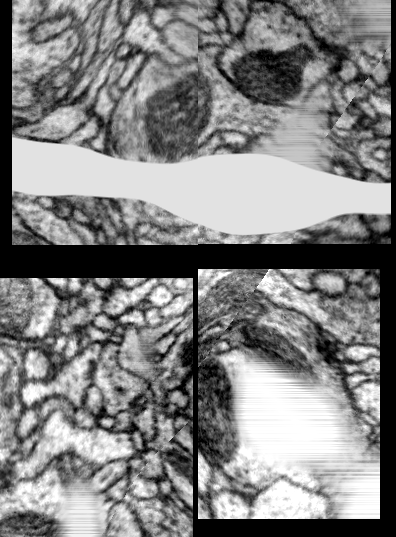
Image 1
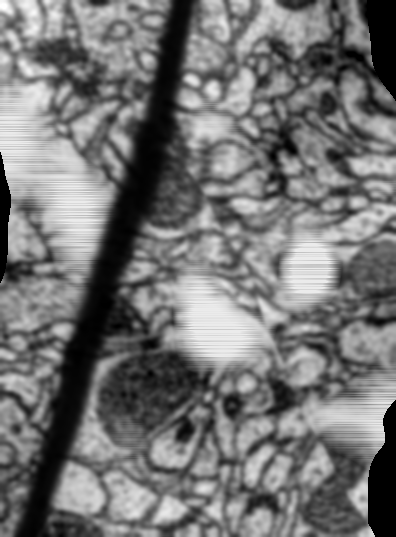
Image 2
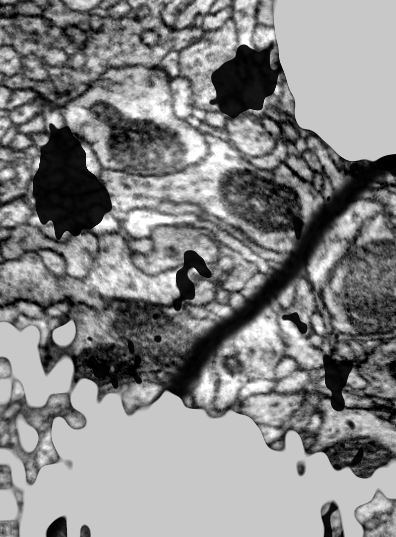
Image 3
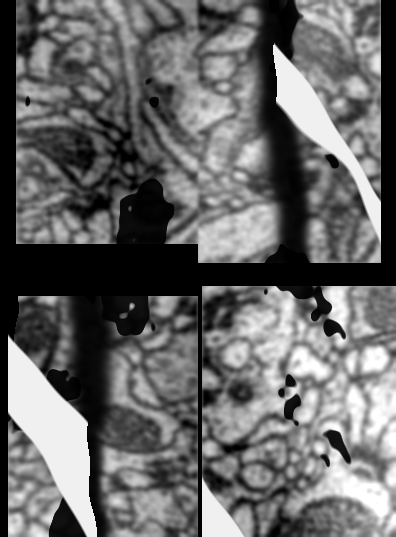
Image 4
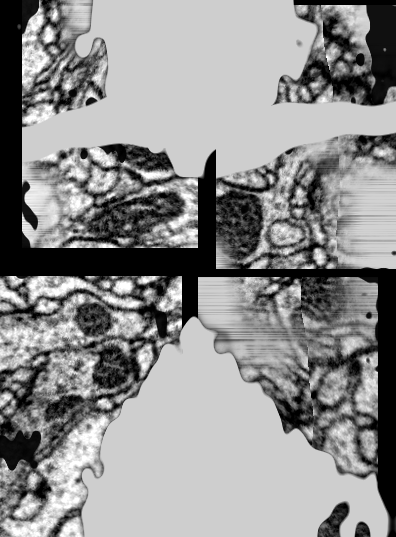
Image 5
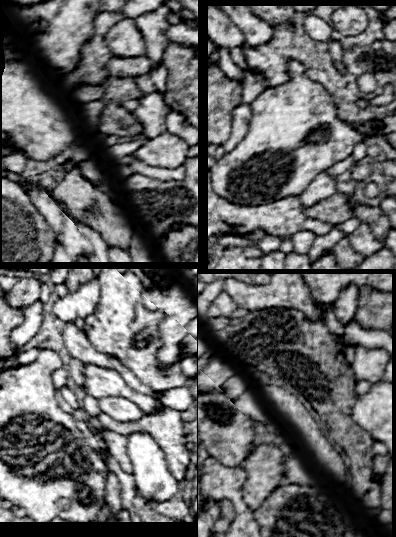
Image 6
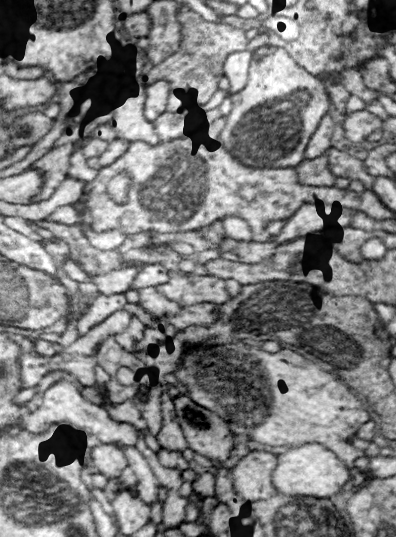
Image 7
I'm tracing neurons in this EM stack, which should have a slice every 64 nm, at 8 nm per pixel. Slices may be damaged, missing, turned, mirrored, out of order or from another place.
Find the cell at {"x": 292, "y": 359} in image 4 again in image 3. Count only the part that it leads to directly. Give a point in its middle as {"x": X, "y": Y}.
{"x": 299, "y": 348}

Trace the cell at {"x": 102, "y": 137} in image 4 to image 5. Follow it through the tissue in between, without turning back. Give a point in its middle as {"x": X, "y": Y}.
{"x": 228, "y": 227}

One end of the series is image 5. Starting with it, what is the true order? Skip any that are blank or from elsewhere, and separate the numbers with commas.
5, 2, 7, 1, 3, 6, 4

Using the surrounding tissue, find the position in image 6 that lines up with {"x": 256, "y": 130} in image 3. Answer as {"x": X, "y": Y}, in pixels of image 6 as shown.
{"x": 159, "y": 145}

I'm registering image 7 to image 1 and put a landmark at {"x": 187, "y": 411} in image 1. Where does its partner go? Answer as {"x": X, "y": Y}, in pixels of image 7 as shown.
{"x": 192, "y": 398}

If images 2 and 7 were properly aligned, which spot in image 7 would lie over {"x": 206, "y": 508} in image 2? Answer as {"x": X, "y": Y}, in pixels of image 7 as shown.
{"x": 178, "y": 486}

